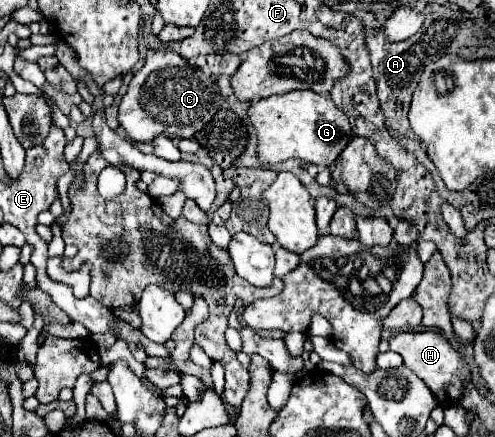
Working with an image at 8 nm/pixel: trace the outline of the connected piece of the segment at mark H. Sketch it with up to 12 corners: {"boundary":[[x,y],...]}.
{"boundary":[[400,331],[390,349],[432,387],[456,403],[468,365],[434,331]]}

